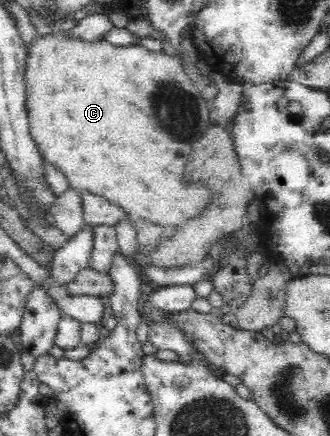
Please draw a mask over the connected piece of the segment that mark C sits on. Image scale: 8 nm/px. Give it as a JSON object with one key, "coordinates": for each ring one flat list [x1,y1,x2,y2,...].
{"coordinates":[[70,30,56,31,48,35,35,34,27,43,25,57,24,84,26,85,26,109,29,132,38,148,40,155,48,165,64,174,69,187,80,191,98,195,110,203,120,206,131,217,142,217,163,226,178,225,189,217,195,216,208,199,207,191,201,185,186,185,181,182,186,160,189,158,192,145,204,137,211,123,209,120,209,102,203,98,201,92,194,87,192,81,184,72,181,60,168,56,166,50,151,52,144,46,120,47,102,38,100,41,89,42,74,36]]}

